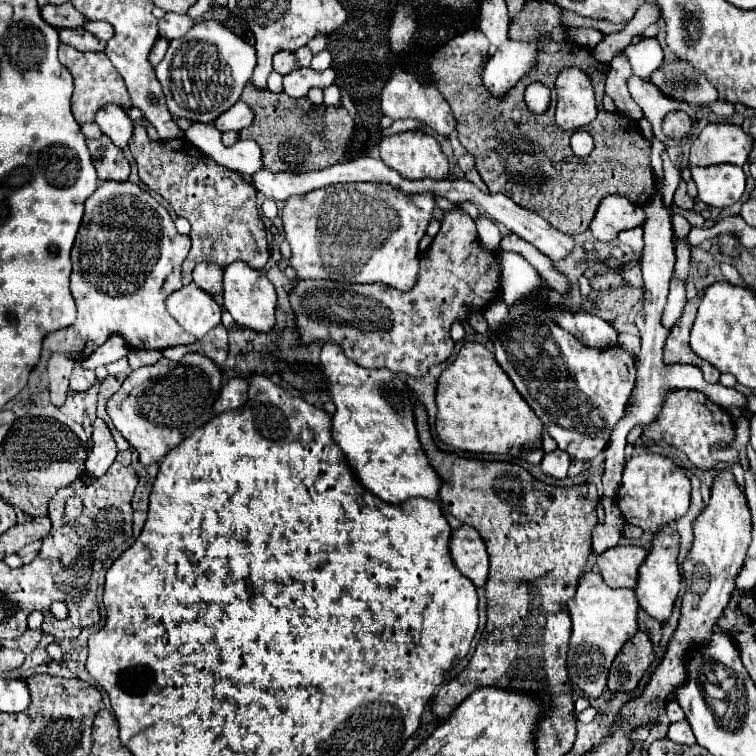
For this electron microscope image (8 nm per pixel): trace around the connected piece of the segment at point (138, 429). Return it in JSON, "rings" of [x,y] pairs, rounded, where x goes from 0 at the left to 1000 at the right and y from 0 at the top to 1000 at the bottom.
{"rings":[[[250,466],[237,479],[216,474],[202,484],[171,492],[160,513],[142,532],[142,548],[147,550],[152,566],[163,574],[163,579],[184,598],[187,614],[197,616],[210,611],[242,579],[253,577],[261,566],[266,566],[282,553],[282,534],[290,524],[290,516],[292,516],[292,489],[274,471],[263,466]]]}

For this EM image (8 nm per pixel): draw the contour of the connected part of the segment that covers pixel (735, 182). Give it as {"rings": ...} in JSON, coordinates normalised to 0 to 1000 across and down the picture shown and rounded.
{"rings":[[[911,220],[917,241],[922,243],[925,262],[935,272],[967,272],[975,267],[985,251],[985,230],[978,220]]]}

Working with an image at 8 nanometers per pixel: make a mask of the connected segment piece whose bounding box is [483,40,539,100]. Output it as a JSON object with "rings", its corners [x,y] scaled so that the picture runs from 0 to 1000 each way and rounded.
{"rings":[[[671,53],[639,93],[639,114],[652,130],[665,130],[702,90],[710,56]]]}

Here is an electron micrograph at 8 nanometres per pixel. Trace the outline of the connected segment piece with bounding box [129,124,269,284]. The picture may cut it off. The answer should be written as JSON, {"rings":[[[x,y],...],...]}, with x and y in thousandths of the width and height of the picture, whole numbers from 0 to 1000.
{"rings":[[[179,164],[171,198],[181,214],[187,241],[202,254],[213,257],[229,280],[253,294],[253,331],[242,347],[242,376],[253,373],[253,357],[261,347],[282,347],[300,352],[321,344],[337,357],[351,354],[356,344],[356,325],[351,315],[351,296],[337,272],[337,246],[313,228],[276,212],[245,183],[197,188],[189,164]]]}

